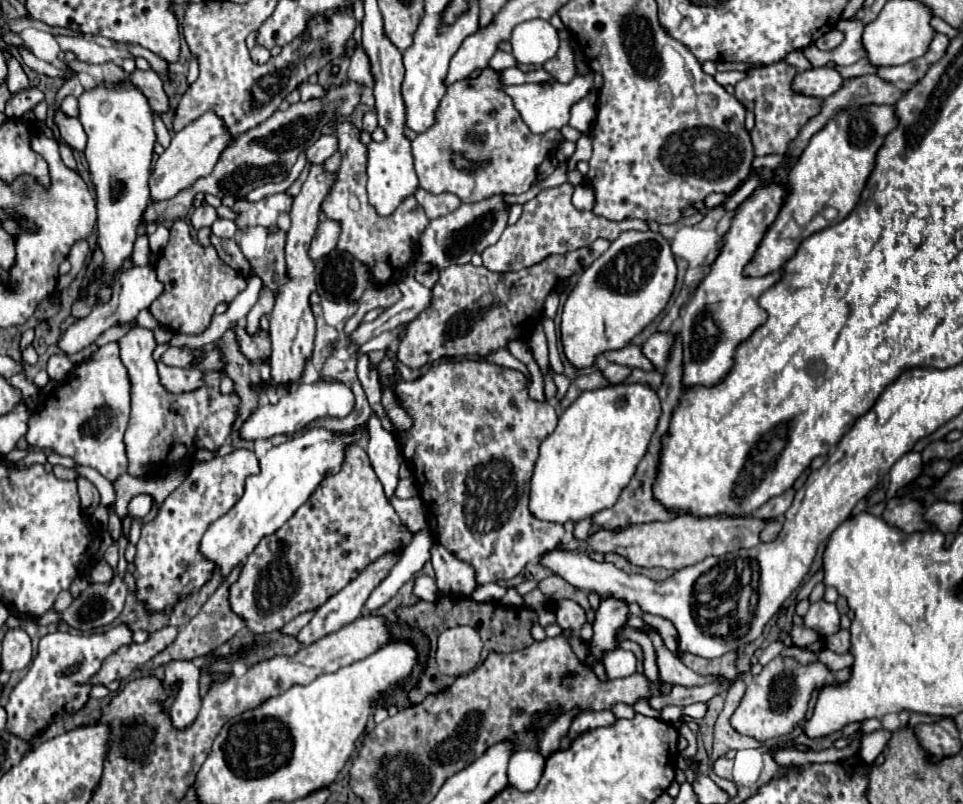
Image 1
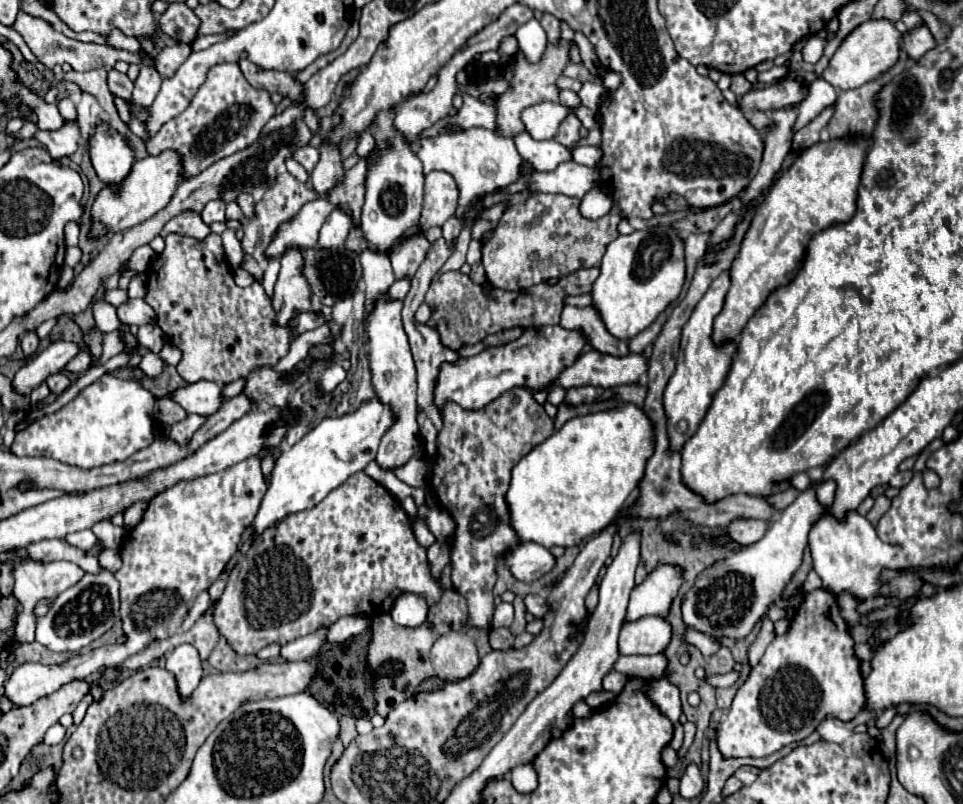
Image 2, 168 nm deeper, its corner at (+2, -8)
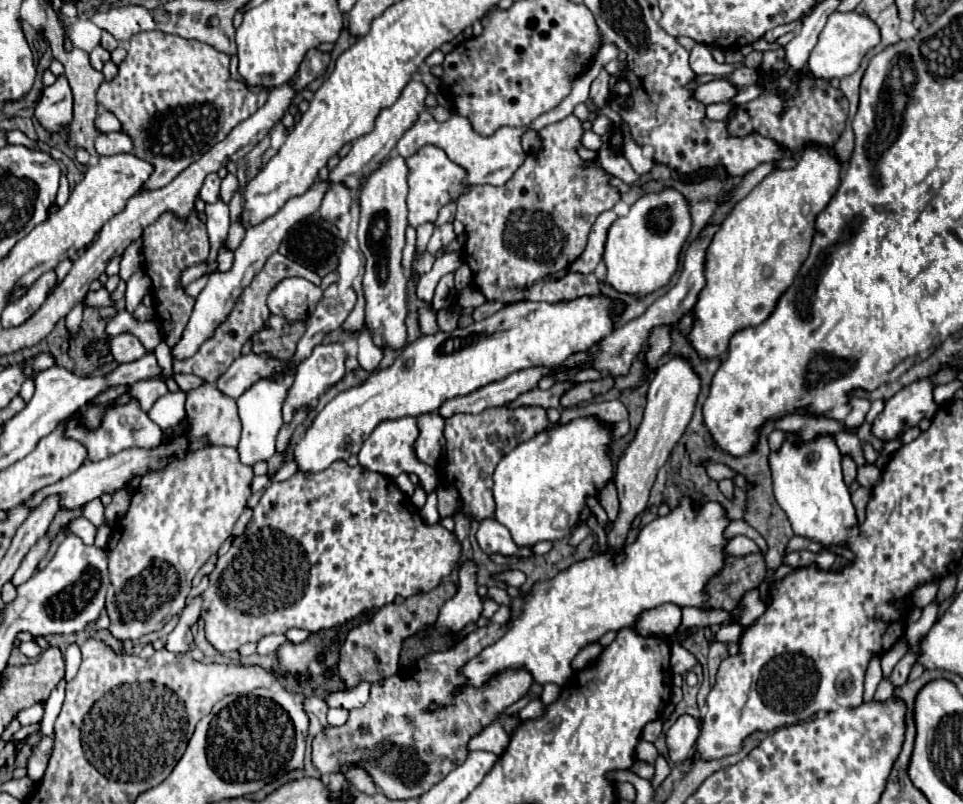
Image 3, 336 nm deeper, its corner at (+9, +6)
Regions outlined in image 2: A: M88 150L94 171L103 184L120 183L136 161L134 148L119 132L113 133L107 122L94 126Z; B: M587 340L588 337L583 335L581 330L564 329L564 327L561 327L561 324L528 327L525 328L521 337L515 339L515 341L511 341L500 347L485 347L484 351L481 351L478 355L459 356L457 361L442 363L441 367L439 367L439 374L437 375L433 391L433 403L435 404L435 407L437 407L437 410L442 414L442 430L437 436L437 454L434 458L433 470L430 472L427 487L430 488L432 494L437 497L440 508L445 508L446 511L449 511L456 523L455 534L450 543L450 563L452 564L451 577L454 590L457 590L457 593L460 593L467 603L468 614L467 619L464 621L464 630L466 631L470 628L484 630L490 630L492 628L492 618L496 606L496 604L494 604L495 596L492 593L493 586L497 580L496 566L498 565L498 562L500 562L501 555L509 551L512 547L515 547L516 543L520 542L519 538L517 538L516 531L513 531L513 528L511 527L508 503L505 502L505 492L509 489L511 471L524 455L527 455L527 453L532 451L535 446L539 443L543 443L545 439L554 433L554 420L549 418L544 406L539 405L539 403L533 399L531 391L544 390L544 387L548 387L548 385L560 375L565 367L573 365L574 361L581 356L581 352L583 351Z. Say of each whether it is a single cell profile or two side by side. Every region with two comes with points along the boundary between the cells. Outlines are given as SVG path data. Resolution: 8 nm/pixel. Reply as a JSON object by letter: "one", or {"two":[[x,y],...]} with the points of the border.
{"A":"one","B":{"two":[[530,391],[517,386],[475,410],[466,410],[456,402],[450,401],[441,412]]}}

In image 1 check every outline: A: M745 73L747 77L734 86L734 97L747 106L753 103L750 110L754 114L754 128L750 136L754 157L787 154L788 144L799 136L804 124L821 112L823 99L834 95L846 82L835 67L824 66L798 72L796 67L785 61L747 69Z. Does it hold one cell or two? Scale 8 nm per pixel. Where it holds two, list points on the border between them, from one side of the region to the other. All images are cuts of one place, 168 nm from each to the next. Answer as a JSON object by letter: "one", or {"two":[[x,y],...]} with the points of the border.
{"A":{"two":[[798,72],[792,81],[792,88],[804,94],[818,96],[822,100]]}}

